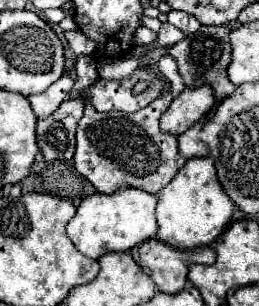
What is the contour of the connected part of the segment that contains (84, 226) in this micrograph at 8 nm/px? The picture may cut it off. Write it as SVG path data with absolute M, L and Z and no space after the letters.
M122 189L112 195L94 193L86 197L76 209L76 215L68 223L68 237L74 243L74 247L82 255L88 255L90 259L100 259L110 251L124 253L140 245L142 241L156 237L158 225L154 209L156 209L156 197L140 189Z

